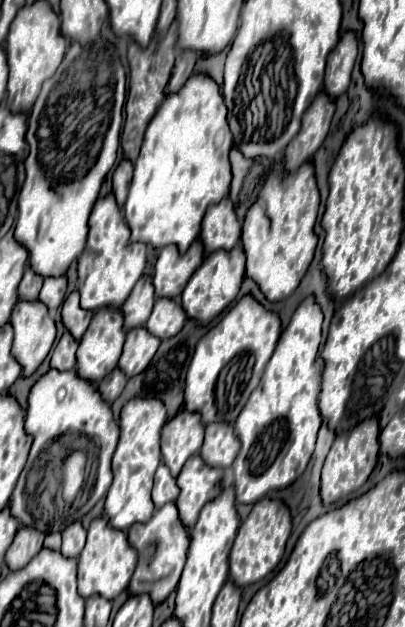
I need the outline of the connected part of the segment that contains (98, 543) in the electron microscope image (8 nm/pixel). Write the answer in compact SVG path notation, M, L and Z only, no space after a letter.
M104 515L92 519L86 531L88 531L86 545L78 555L78 593L82 597L90 597L92 593L98 593L112 601L120 591L128 587L132 569L136 567L136 551L128 545L126 531L114 529L108 517Z

